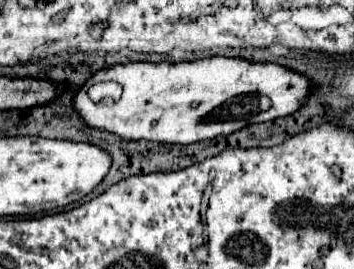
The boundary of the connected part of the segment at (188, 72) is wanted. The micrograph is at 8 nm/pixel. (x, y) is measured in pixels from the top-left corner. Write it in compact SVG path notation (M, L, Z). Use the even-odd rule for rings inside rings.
M209 57L201 61L191 63L125 63L125 65L113 65L107 69L97 71L85 85L75 93L73 97L73 109L79 113L79 117L95 129L103 129L109 133L115 133L119 137L127 139L145 139L145 141L157 141L157 143L193 143L193 141L159 141L159 139L213 139L217 135L229 135L233 131L239 131L251 123L271 121L283 115L291 115L299 109L303 103L303 95L307 95L309 83L303 79L303 75L293 73L287 67L275 65L275 63L249 63L243 59L227 59L227 57ZM99 81L115 81L123 87L123 95L119 103L105 101L101 105L95 105L89 99L87 89ZM265 95L271 99L271 107L267 111L259 111L259 97Z

